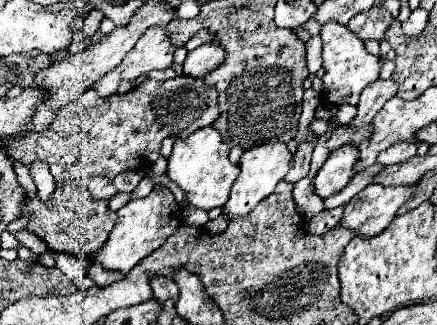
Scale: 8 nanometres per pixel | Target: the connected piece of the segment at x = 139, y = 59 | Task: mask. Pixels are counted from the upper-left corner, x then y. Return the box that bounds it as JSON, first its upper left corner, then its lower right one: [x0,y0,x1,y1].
[91,27,175,97]

